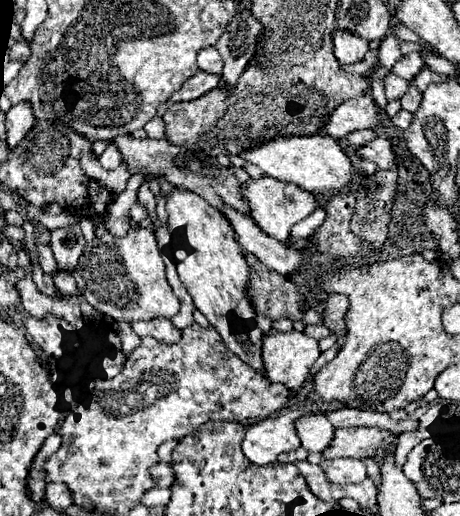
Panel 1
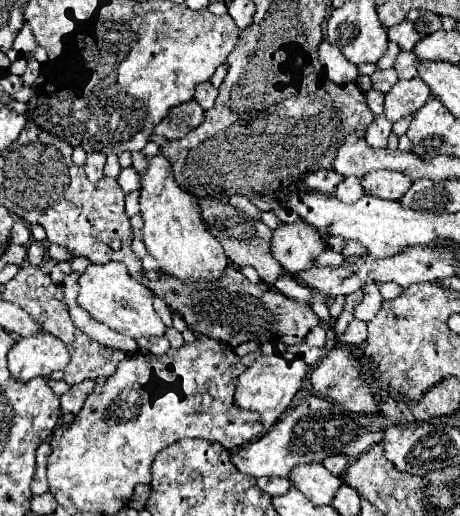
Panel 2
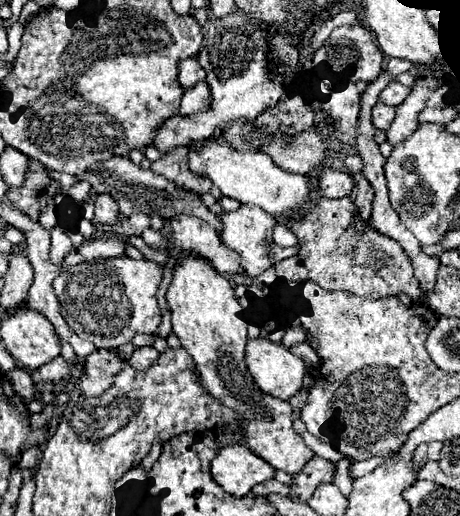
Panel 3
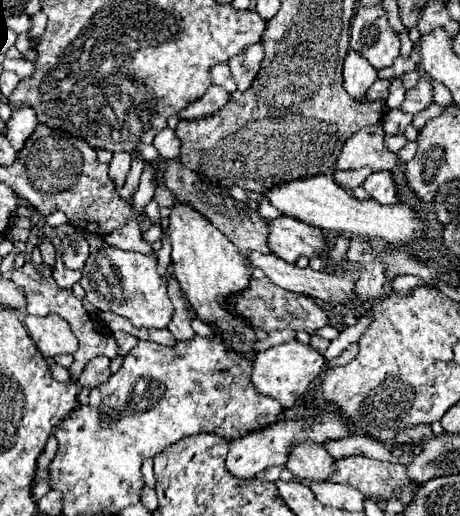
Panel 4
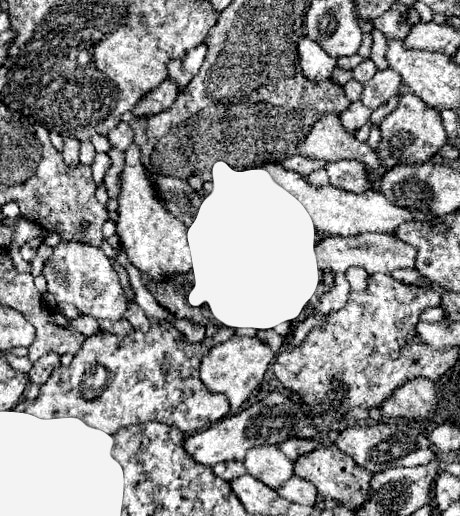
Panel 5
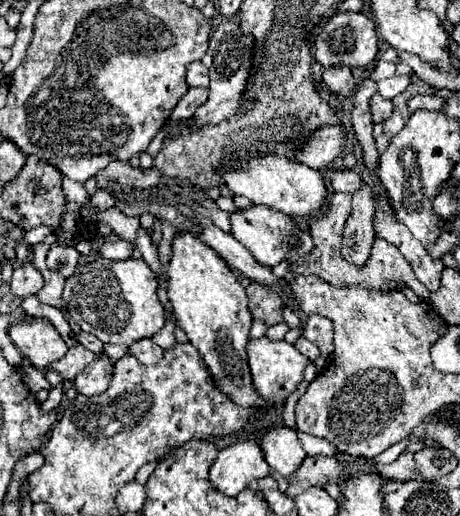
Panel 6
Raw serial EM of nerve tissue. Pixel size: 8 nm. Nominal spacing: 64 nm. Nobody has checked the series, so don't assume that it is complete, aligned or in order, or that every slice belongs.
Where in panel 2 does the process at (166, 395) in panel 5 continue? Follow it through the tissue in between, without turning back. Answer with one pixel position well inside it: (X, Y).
(95, 465)

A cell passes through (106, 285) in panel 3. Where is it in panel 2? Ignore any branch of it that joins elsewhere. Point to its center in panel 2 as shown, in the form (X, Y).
(108, 292)

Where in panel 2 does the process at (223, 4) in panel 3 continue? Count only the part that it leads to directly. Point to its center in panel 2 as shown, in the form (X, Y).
(242, 10)

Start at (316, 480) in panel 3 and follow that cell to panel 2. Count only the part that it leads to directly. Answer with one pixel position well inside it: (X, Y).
(399, 496)

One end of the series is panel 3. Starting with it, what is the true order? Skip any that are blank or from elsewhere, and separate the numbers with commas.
3, 6, 1, 4, 5, 2

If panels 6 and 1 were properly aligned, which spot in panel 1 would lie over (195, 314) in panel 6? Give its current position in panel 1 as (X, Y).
(206, 294)

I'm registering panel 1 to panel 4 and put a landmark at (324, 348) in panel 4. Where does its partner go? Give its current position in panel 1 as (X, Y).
(319, 336)

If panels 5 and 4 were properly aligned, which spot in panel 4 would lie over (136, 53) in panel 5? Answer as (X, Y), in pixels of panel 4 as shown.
(183, 60)

